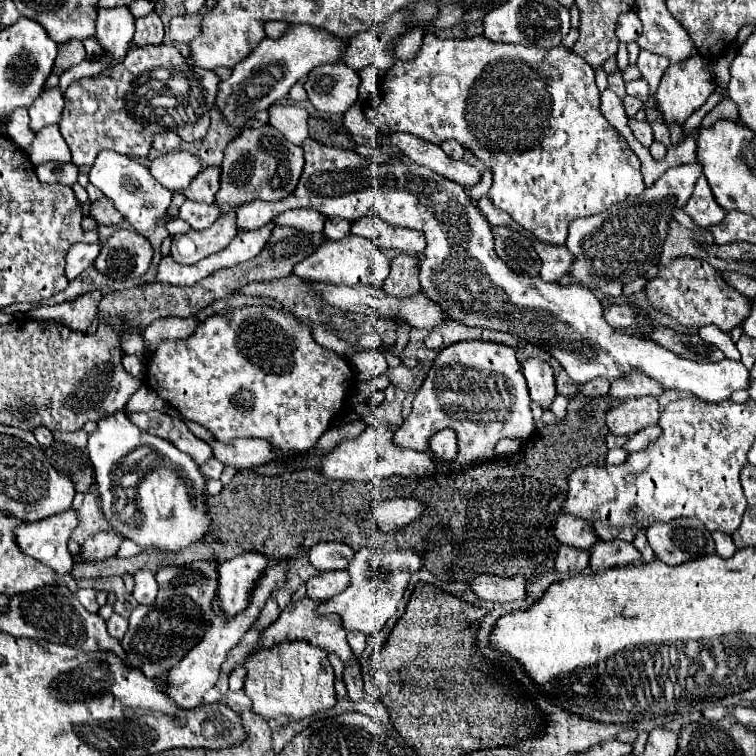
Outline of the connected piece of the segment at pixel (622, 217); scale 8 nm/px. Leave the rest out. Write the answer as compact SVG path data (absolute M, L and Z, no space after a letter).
M683 164L669 168L651 188L645 188L641 196L633 200L617 202L603 210L601 214L577 218L569 226L569 238L565 242L573 256L569 268L569 278L583 286L589 286L599 298L621 296L623 284L635 280L637 276L647 276L653 272L661 258L663 244L669 236L669 224L673 220L673 210L681 208L693 194L695 180L701 174L701 164Z

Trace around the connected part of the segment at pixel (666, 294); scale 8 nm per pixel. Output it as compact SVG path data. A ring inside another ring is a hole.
M679 256L667 268L663 268L647 284L647 298L655 308L677 318L681 324L715 324L721 330L729 332L733 326L741 324L749 316L749 300L735 292L707 262Z

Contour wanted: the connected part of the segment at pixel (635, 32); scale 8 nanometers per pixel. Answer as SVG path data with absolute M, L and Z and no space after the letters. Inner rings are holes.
M631 10L627 14L621 14L621 18L617 20L617 28L615 34L619 38L619 42L635 42L637 36L641 34L641 20L637 18L637 14Z

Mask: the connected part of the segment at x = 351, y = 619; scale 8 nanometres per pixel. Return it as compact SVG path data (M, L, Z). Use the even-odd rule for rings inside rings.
M361 548L357 550L355 558L351 560L347 572L351 574L351 584L347 586L345 592L337 594L335 598L331 598L329 602L325 602L319 612L321 614L329 614L329 612L335 612L343 618L343 624L347 630L359 630L359 632L365 632L365 634L375 634L379 630L383 630L385 622L395 614L397 610L397 604L399 600L403 598L405 594L405 588L407 588L407 582L409 578L417 572L417 570L423 570L425 562L421 562L421 556L415 552L415 550L383 550L383 548Z

